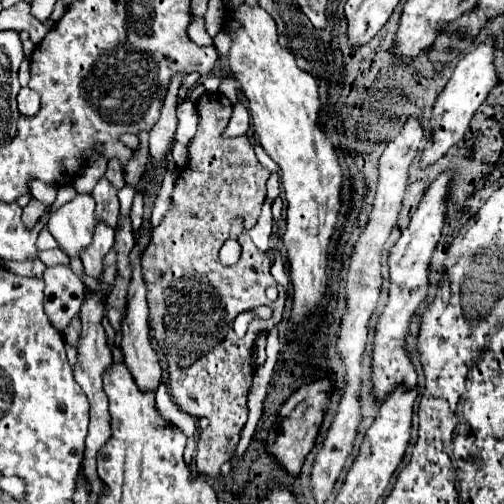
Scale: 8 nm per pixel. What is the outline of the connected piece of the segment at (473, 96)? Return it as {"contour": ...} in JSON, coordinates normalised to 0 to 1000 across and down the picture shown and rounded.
{"contour":[[[968,75],[964,83],[948,87],[933,107],[925,107],[909,131],[901,135],[897,155],[889,159],[885,175],[877,179],[877,187],[869,187],[861,214],[857,214],[857,234],[853,234],[853,286],[845,286],[845,294],[837,298],[837,310],[829,317],[833,333],[849,333],[861,321],[869,321],[905,282],[917,278],[921,262],[929,258],[933,234],[940,230],[940,222],[952,214],[952,206],[964,198],[972,175],[988,163],[984,143],[980,143],[980,83],[976,75]]]}

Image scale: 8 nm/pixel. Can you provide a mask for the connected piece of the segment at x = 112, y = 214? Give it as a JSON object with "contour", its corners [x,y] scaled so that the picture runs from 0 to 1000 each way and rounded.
{"contour":[[[202,349],[183,377],[183,389],[190,397],[190,433],[226,452],[234,440],[234,425],[238,425],[230,373]]]}

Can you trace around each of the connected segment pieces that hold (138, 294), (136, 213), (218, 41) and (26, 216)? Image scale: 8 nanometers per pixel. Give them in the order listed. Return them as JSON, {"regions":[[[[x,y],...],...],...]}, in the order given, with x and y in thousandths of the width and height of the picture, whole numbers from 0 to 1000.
{"regions":[[[[286,444],[274,456],[278,472],[270,480],[270,488],[258,500],[258,528],[262,528],[262,556],[254,567],[254,603],[250,603],[250,623],[242,631],[242,679],[238,679],[238,694],[246,702],[246,718],[254,726],[254,734],[262,738],[266,754],[274,758],[274,766],[282,766],[282,774],[310,774],[317,762],[317,722],[313,722],[313,706],[298,687],[298,651],[294,651],[294,603],[290,603],[290,571],[286,571],[286,556],[282,556],[282,532],[278,532],[278,504],[290,496],[290,488],[298,484],[298,464],[302,464],[302,444]]],[[[274,381],[266,389],[262,417],[258,417],[258,437],[262,437],[262,444],[270,444],[270,452],[278,452],[278,444],[282,444],[282,421],[286,421],[286,393],[282,393],[282,381]]],[[[440,58],[429,71],[423,75],[423,89],[431,95],[435,109],[448,109],[456,97],[458,79],[452,71],[448,60]]],[[[60,397],[60,401],[48,409],[48,425],[44,425],[44,437],[48,437],[52,452],[56,452],[56,456],[67,452],[87,421],[91,421],[91,409],[87,409],[83,401],[75,401],[75,397]]]]}

